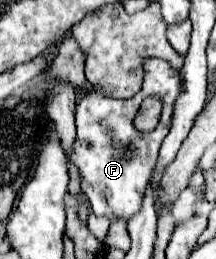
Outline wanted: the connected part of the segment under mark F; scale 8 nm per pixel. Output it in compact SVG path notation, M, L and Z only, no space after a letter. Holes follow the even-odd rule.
M147 58L143 66L145 66L145 80L139 94L135 94L129 100L115 100L103 96L101 88L93 88L83 96L75 112L77 142L75 142L73 162L81 172L83 190L91 202L93 214L107 216L109 220L115 218L129 220L141 210L143 194L153 174L159 146L169 132L171 112L175 96L179 92L179 72L175 72L167 62ZM149 96L161 100L163 104L161 120L153 132L139 132L133 126L133 118L139 112L141 102Z

